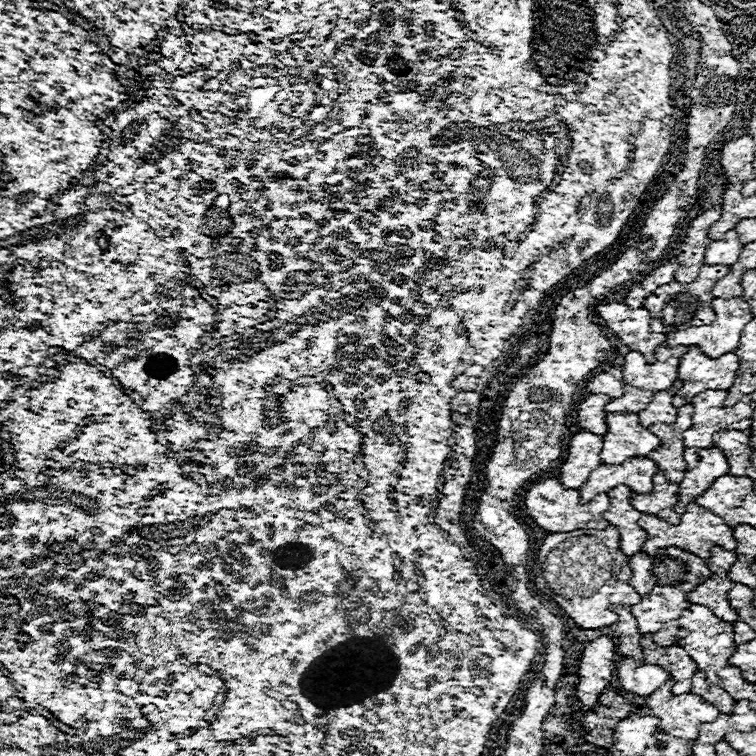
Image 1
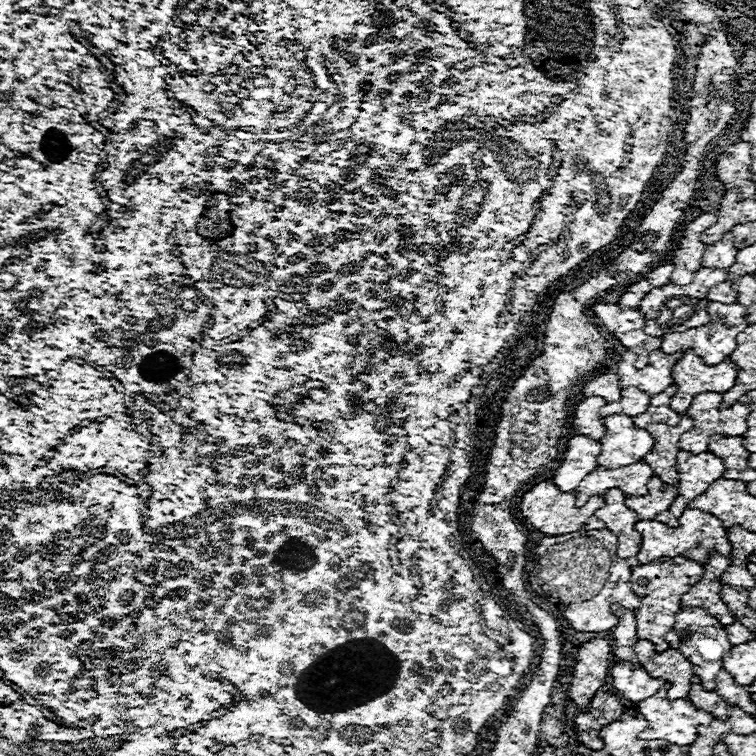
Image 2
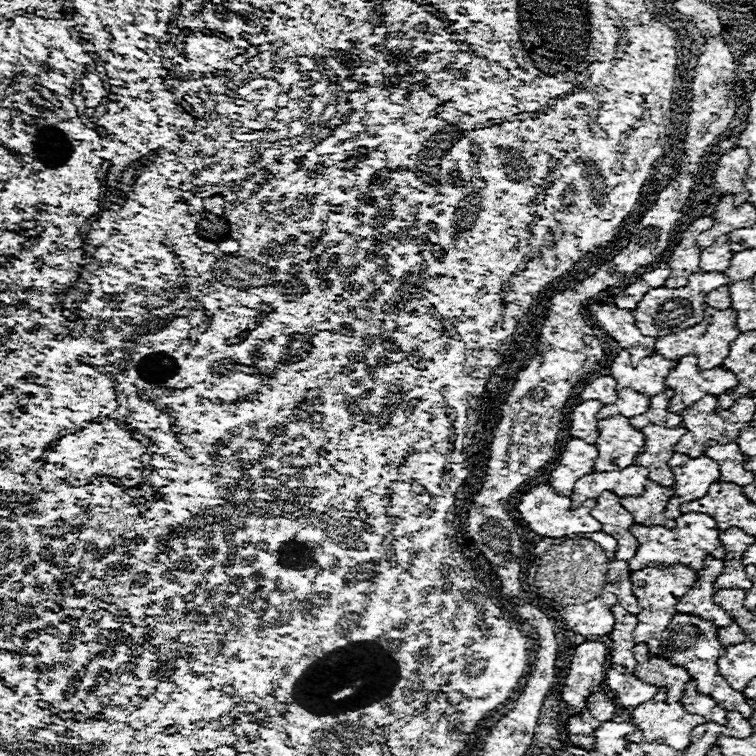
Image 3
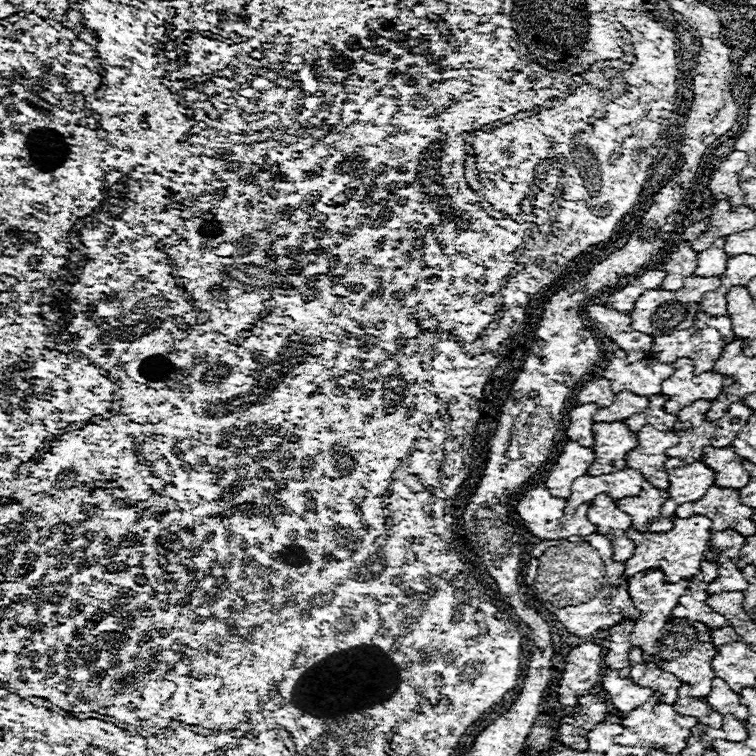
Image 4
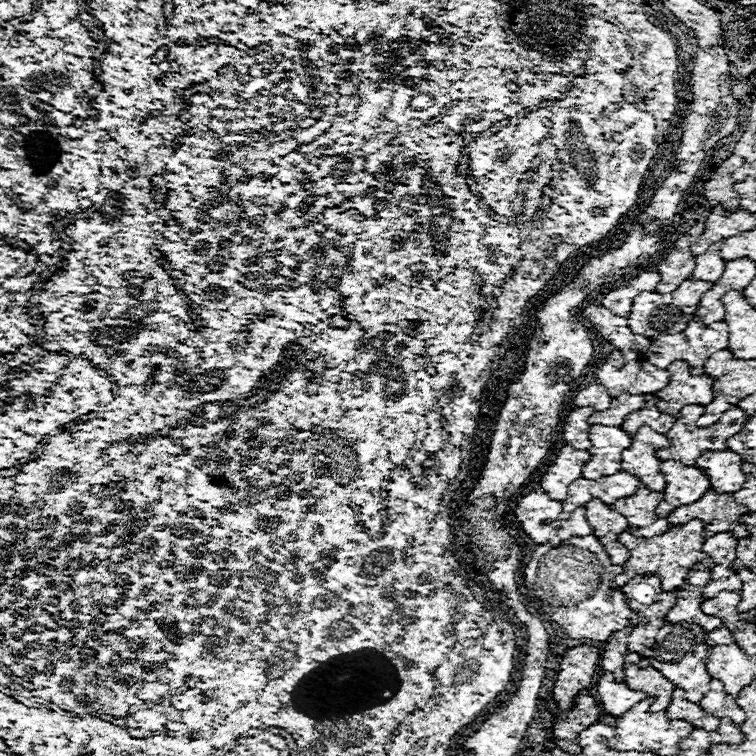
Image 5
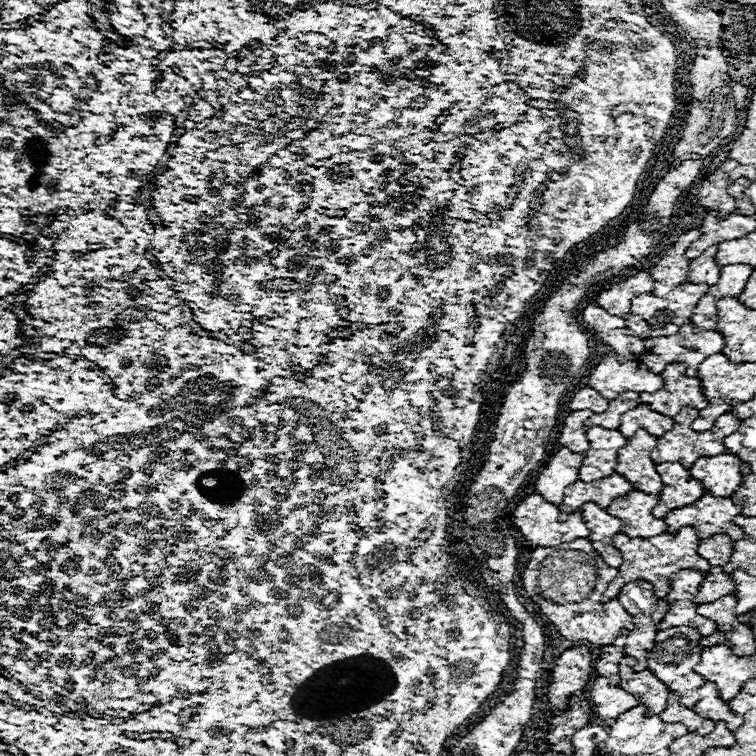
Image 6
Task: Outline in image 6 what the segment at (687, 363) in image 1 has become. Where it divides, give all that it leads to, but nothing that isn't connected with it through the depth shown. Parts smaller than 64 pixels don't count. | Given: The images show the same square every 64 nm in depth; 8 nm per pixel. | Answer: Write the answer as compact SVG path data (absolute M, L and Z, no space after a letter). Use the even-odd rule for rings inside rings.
M668 364L662 378L664 388L656 394L640 394L640 404L650 404L652 410L670 418L676 416L684 406L702 410L708 404L700 392L700 380L688 378L684 364Z

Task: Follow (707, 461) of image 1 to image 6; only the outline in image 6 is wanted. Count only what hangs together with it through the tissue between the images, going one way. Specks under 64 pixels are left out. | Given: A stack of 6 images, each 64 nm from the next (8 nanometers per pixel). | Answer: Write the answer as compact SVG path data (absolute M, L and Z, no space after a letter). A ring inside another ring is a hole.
M674 462L658 464L656 472L664 480L664 490L660 492L658 506L652 510L654 518L664 518L670 510L688 506L704 496L702 484L696 480L690 480L688 470L682 468L680 464L674 464Z

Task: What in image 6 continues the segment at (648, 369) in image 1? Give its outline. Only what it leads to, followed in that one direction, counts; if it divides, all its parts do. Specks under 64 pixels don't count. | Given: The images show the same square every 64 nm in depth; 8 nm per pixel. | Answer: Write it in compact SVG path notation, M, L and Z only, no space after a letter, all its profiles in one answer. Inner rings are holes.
M608 352L600 364L588 376L588 384L606 400L618 398L622 392L658 392L664 382L660 374L648 372L642 362L618 362L612 352Z

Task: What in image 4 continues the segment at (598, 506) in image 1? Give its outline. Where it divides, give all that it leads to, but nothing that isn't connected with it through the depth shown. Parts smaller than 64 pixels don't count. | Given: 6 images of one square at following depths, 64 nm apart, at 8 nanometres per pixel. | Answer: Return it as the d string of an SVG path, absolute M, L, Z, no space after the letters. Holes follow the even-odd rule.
M540 486L540 488L534 488L534 490L530 490L528 494L522 496L520 504L516 506L516 512L524 520L528 532L532 536L536 536L538 540L564 540L568 536L588 536L588 534L596 532L596 526L586 516L586 512L590 508L588 504L580 506L570 516L564 516L564 506L566 506L564 498L554 498L554 496L548 494L548 490L544 486Z

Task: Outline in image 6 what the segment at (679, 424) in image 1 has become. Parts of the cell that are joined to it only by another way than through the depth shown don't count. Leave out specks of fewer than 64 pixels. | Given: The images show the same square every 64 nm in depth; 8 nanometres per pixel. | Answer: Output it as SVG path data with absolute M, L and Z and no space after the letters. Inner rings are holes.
M638 430L620 450L616 460L616 474L624 476L636 490L644 490L646 494L660 494L662 480L654 470L654 462L650 460L650 452L656 448L658 438L650 436L646 430Z

